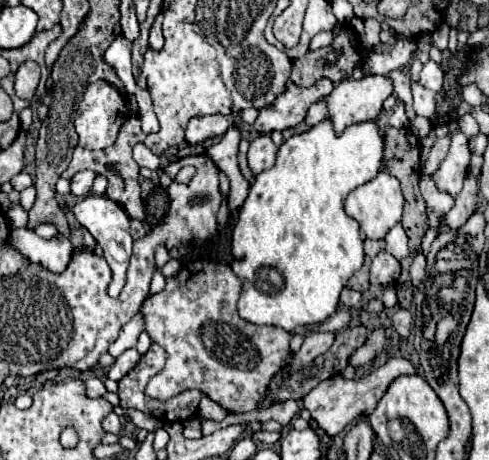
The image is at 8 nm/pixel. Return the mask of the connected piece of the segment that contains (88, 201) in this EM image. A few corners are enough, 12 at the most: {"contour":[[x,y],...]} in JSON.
{"contour":[[87,195],[75,219],[103,247],[113,271],[109,295],[125,285],[131,257],[127,213],[105,195]]}

